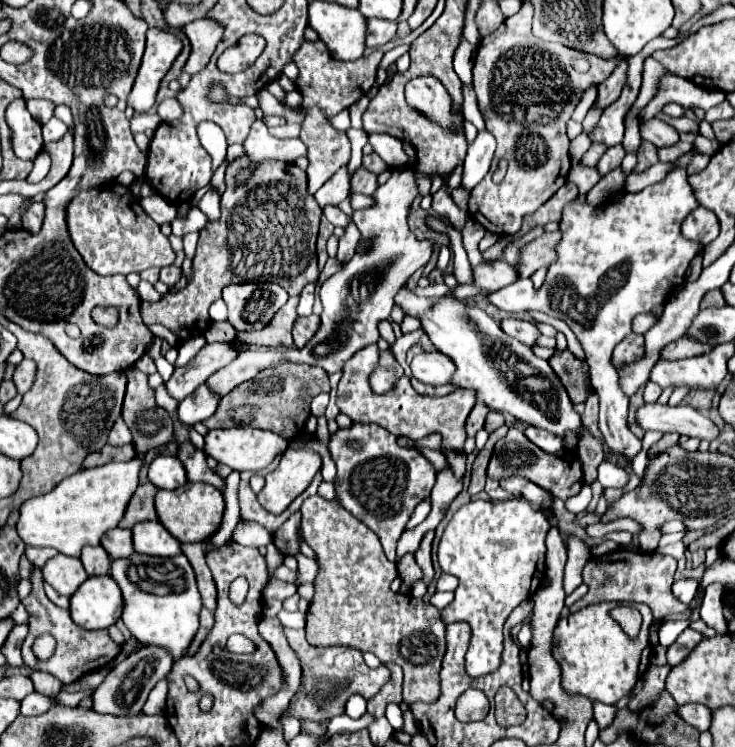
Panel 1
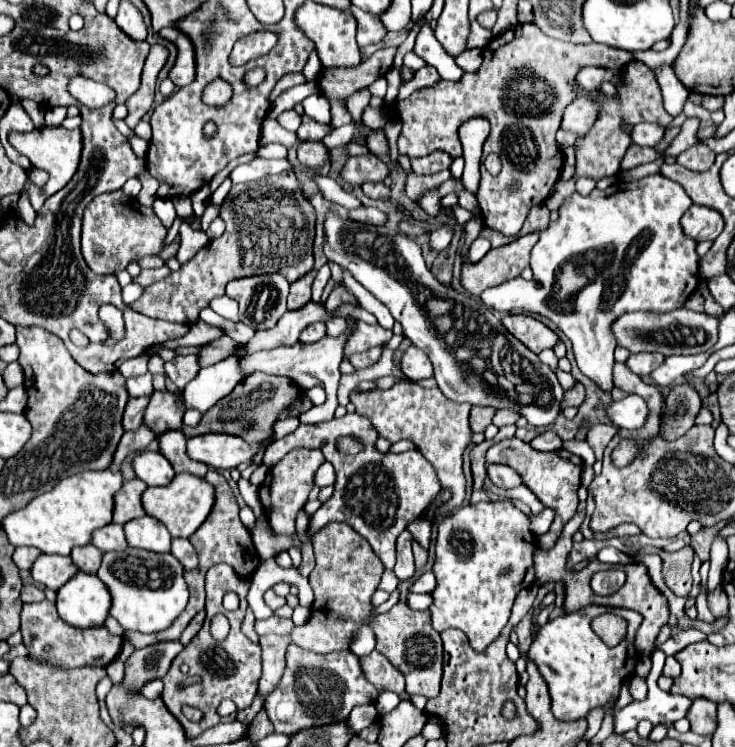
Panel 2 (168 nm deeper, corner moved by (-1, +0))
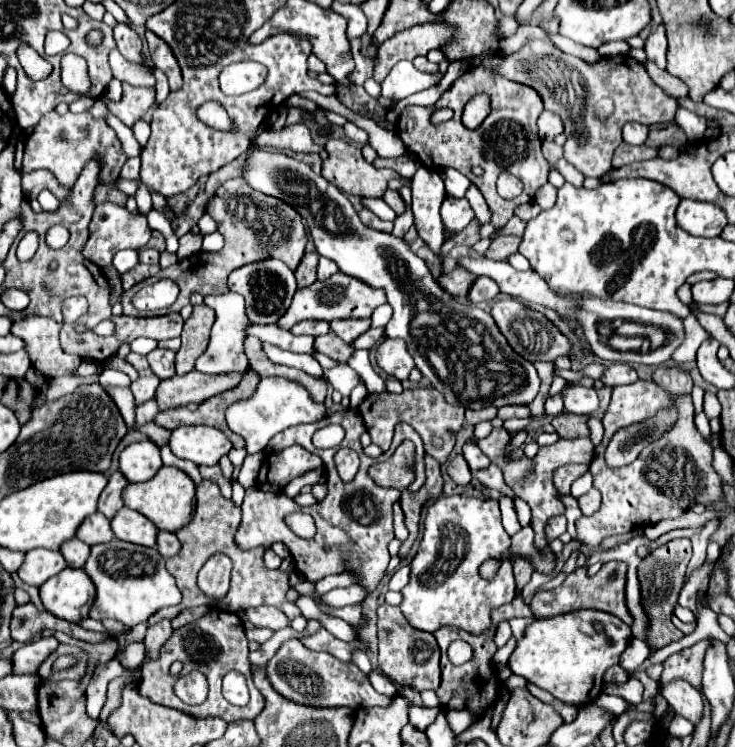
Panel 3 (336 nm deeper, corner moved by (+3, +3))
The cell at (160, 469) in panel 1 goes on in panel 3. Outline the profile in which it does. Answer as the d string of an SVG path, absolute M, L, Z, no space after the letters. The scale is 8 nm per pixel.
M151 439L131 443L119 455L119 471L125 479L129 479L129 483L151 479L161 465L159 447Z

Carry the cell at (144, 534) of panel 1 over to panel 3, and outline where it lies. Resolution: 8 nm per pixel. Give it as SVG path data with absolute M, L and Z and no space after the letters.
M129 507L119 509L119 513L111 519L111 529L121 541L129 541L143 547L155 547L157 529L149 519Z

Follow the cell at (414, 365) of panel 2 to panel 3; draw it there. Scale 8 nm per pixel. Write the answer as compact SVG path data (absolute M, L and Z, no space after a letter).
M385 339L377 351L375 351L375 359L377 365L389 375L395 377L399 381L405 381L411 373L411 369L415 367L415 363L411 361L411 355L407 353L407 347L403 345L403 339Z

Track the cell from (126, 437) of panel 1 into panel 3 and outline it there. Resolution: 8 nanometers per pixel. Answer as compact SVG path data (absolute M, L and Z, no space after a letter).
M141 375L137 381L133 381L131 383L131 393L135 397L135 403L141 405L143 401L155 397L155 389L157 389L159 381L161 379L155 377L155 375Z

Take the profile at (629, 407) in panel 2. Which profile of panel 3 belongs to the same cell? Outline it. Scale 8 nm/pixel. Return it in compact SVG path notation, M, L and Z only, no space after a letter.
M565 387L561 391L565 411L577 413L577 415L589 415L599 407L599 399L595 389L589 387Z

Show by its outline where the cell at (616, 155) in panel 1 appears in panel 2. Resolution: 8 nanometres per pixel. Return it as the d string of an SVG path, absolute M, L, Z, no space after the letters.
M633 60L631 64L627 64L627 68L621 70L623 74L623 86L619 88L619 96L607 98L603 92L595 92L593 96L601 96L603 100L603 108L599 114L599 120L593 124L591 132L587 132L583 138L577 140L577 166L575 172L577 176L587 176L593 180L601 180L605 176L615 176L619 172L619 164L627 152L627 134L621 130L621 122L629 122L629 124L639 124L639 122L657 122L661 126L669 126L673 122L673 116L667 114L667 110L663 108L663 98L661 98L661 90L659 84L655 80L655 74L651 72L651 68L647 68L643 62Z

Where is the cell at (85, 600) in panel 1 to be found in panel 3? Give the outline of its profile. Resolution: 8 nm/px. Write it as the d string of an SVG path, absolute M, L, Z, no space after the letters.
M65 567L61 573L57 573L55 577L51 577L49 581L45 581L39 587L39 595L41 595L43 607L49 613L53 613L59 619L77 623L81 619L87 619L87 609L91 609L91 597L95 597L95 585L91 585L91 581L87 581L87 575L83 573L83 569Z

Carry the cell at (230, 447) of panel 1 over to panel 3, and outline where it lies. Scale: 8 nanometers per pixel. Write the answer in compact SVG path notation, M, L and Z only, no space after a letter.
M181 425L179 429L171 431L169 449L173 455L189 459L197 465L215 465L233 449L233 445L215 427Z

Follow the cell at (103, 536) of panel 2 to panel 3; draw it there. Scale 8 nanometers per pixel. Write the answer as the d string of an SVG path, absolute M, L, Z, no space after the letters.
M93 513L89 515L77 529L77 539L81 539L83 543L87 543L89 547L91 545L97 545L97 543L107 543L111 541L115 535L111 533L111 527L109 527L109 519L103 517L101 513Z

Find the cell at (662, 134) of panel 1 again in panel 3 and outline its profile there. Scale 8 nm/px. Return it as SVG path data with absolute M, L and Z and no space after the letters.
M625 123L623 125L623 141L629 145L643 145L647 139L647 127L639 123Z

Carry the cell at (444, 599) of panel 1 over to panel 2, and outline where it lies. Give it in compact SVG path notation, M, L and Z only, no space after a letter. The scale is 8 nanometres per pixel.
M409 594L407 596L407 604L415 610L427 610L433 604L431 600L433 600L433 596L429 596L429 594Z

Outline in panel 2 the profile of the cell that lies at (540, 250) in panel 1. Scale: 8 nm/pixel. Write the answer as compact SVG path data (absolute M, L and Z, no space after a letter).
M527 234L507 246L491 248L479 264L463 262L461 284L467 292L479 296L489 286L499 286L507 280L517 278L529 266L531 250L537 240L539 234Z

